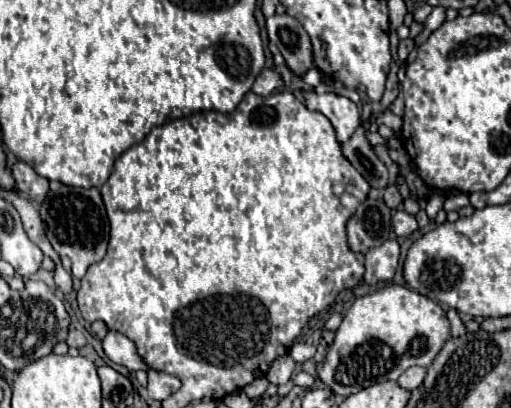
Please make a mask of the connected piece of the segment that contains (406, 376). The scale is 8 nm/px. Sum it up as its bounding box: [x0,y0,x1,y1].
[397,366,427,390]

